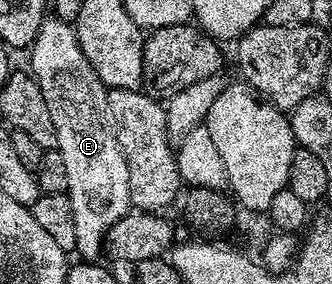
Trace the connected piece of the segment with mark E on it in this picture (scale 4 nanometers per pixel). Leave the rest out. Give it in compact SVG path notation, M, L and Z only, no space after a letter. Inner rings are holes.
M57 19L45 20L30 46L31 53L30 73L41 87L57 131L56 149L64 164L66 192L74 211L75 252L81 253L85 262L92 263L99 258L96 257L99 253L105 252L110 227L133 208L126 155L110 119L109 88L98 79L94 67L90 67L90 59L82 55L71 24Z

